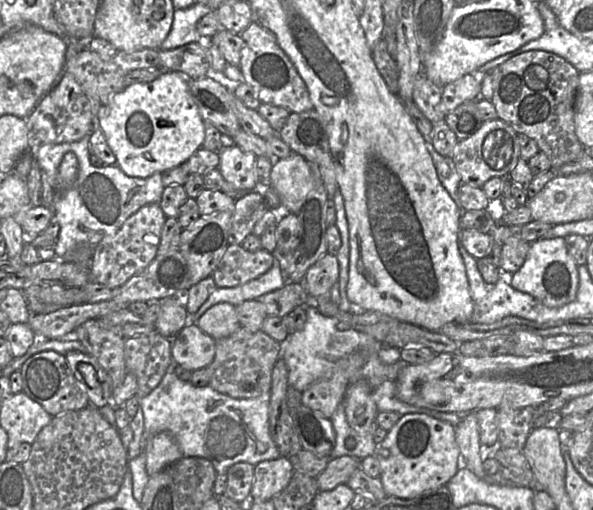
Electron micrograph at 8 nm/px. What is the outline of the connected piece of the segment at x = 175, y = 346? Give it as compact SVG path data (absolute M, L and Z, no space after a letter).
M196 323L186 326L171 339L173 363L189 371L206 368L214 359L215 339L203 332Z

